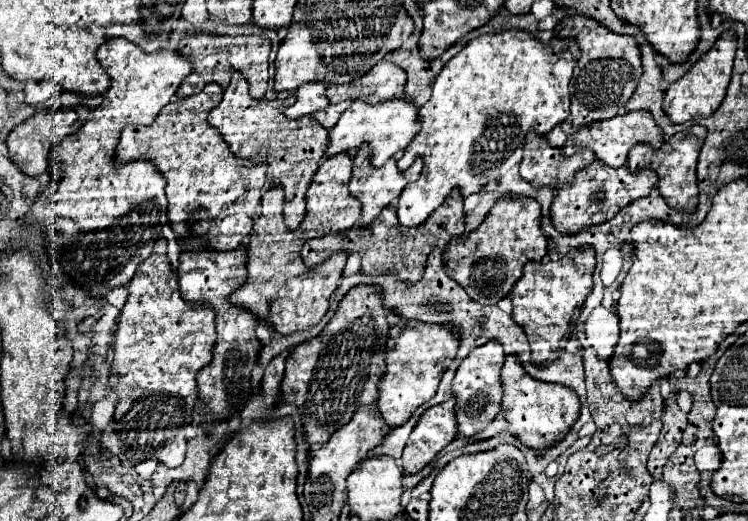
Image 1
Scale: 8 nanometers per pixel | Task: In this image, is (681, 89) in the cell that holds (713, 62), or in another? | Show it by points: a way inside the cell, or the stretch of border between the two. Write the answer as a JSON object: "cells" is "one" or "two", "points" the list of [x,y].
{"cells":"one","points":[[704,67]]}

